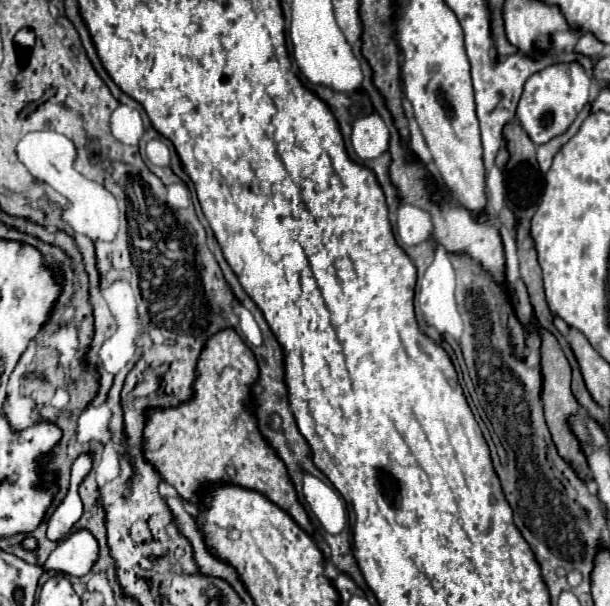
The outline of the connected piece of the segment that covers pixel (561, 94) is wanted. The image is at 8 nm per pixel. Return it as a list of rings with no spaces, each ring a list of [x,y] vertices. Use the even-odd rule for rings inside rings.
[[[575,62],[549,66],[527,80],[521,102],[517,106],[517,118],[537,146],[553,140],[555,136],[561,136],[571,126],[571,122],[589,102],[589,84],[591,78]]]

